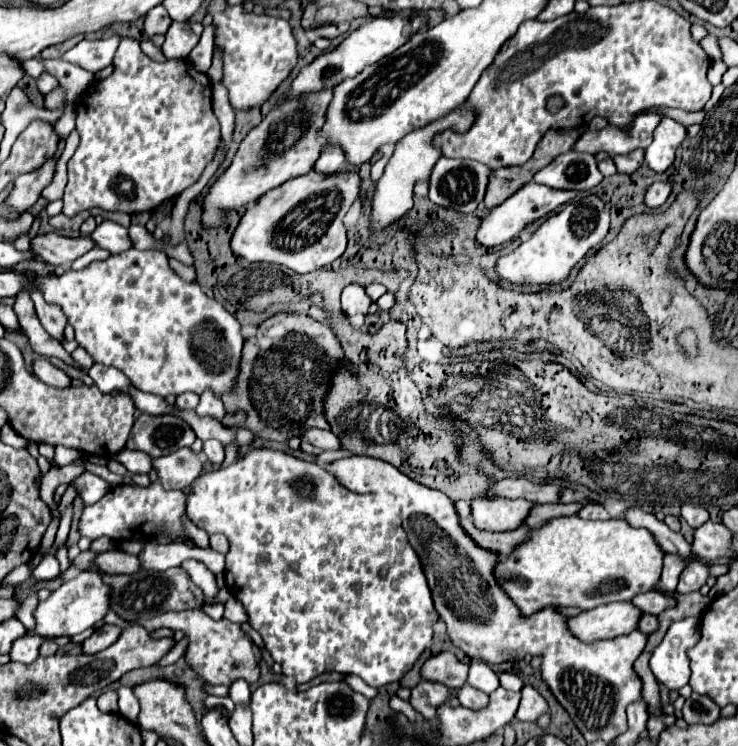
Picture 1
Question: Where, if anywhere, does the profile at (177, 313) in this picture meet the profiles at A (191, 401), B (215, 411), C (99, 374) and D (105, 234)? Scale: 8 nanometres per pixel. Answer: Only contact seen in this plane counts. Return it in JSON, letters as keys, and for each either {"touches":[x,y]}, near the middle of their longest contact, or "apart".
{"A":{"touches":[189,391]},"B":{"touches":[212,390]},"C":{"touches":[119,371]},"D":{"touches":[121,252]}}

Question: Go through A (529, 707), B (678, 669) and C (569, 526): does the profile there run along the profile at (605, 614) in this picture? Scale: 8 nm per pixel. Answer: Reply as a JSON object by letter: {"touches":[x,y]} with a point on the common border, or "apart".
{"A":"apart","B":"apart","C":{"touches":[607,603]}}

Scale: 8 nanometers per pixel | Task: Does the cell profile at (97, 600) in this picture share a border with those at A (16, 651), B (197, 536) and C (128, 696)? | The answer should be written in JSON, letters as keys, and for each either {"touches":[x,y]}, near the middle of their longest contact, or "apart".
{"A":{"touches":[34,635]},"B":"apart","C":"apart"}

